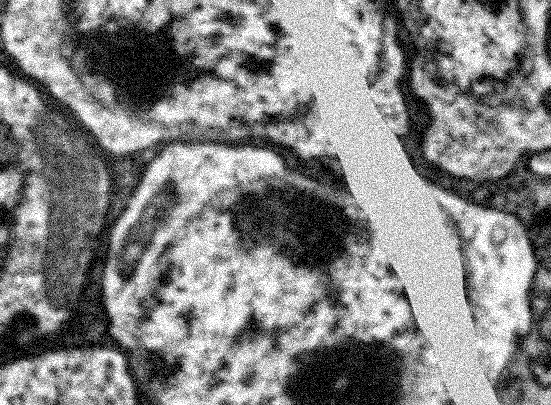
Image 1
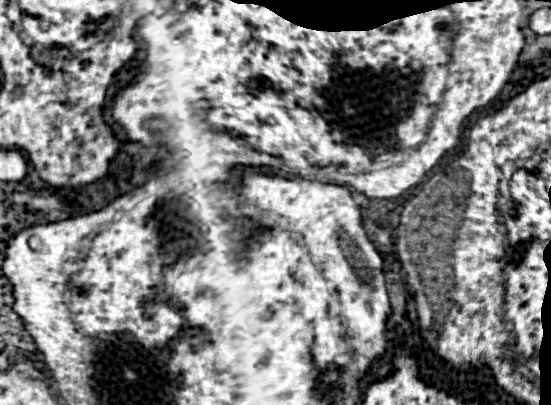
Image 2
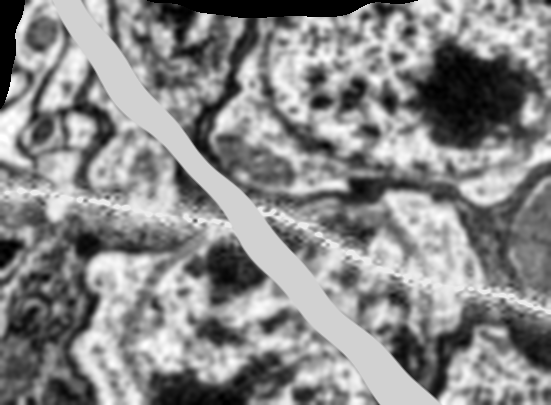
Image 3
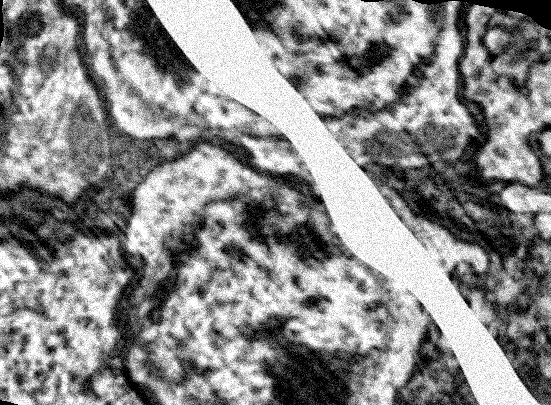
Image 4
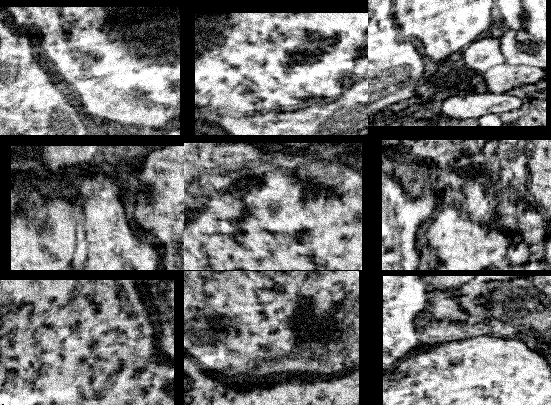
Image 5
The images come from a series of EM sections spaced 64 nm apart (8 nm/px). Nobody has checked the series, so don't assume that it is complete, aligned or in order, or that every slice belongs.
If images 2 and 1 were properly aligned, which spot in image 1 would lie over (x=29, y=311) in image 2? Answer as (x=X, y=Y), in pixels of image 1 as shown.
(x=506, y=321)

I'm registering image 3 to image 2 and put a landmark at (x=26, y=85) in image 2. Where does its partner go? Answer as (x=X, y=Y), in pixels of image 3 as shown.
(x=119, y=133)

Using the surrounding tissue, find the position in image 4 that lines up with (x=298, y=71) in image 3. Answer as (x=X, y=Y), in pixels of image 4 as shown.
(x=396, y=45)

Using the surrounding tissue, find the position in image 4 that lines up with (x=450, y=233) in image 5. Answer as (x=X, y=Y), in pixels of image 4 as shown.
(x=465, y=284)

